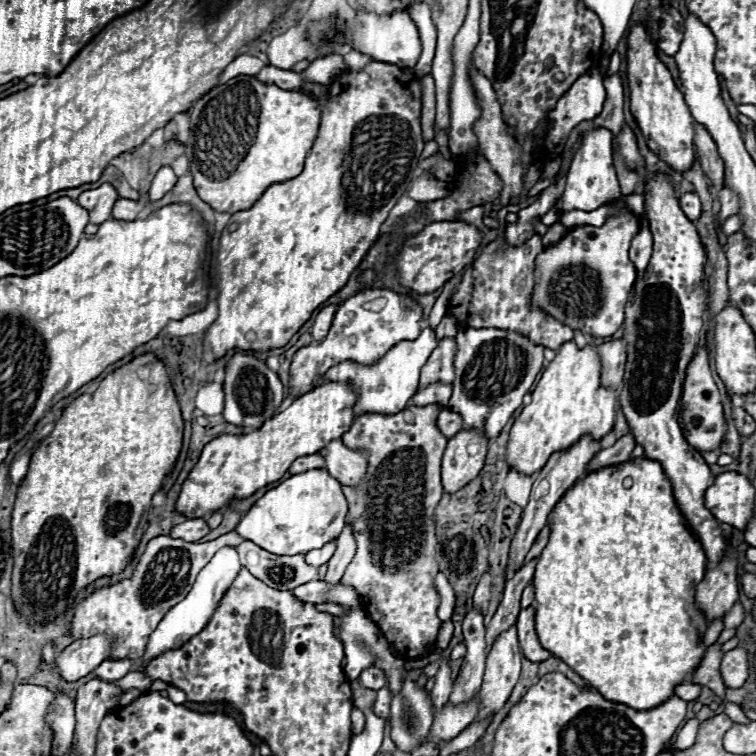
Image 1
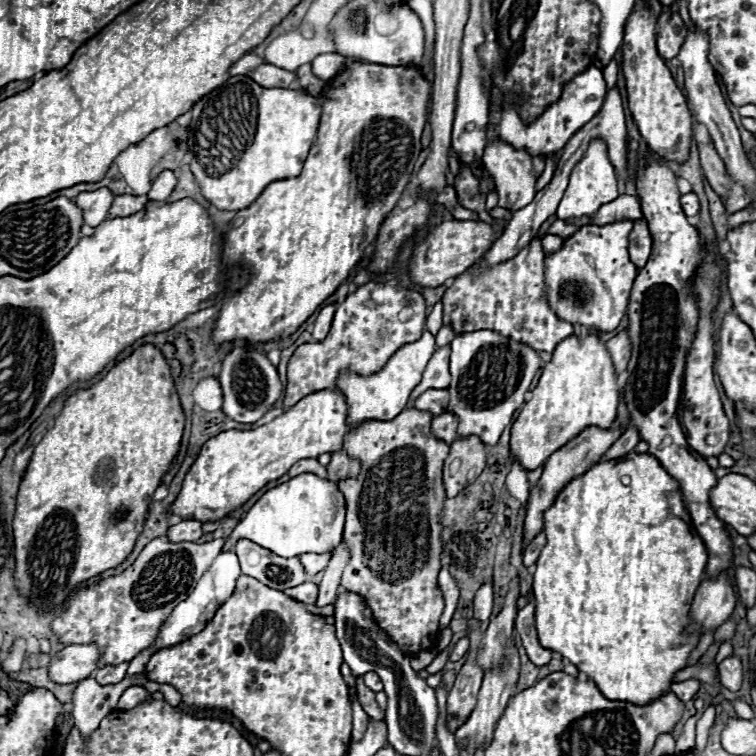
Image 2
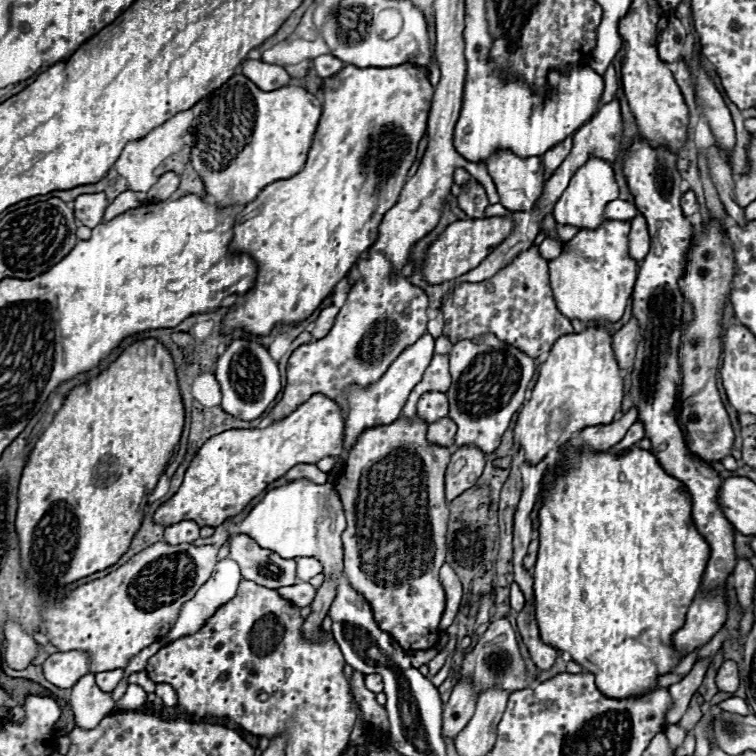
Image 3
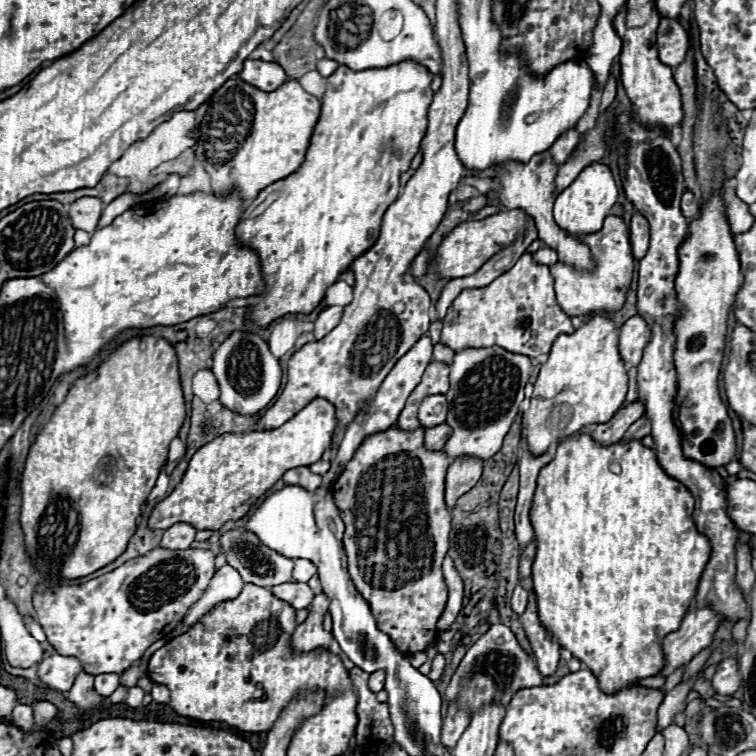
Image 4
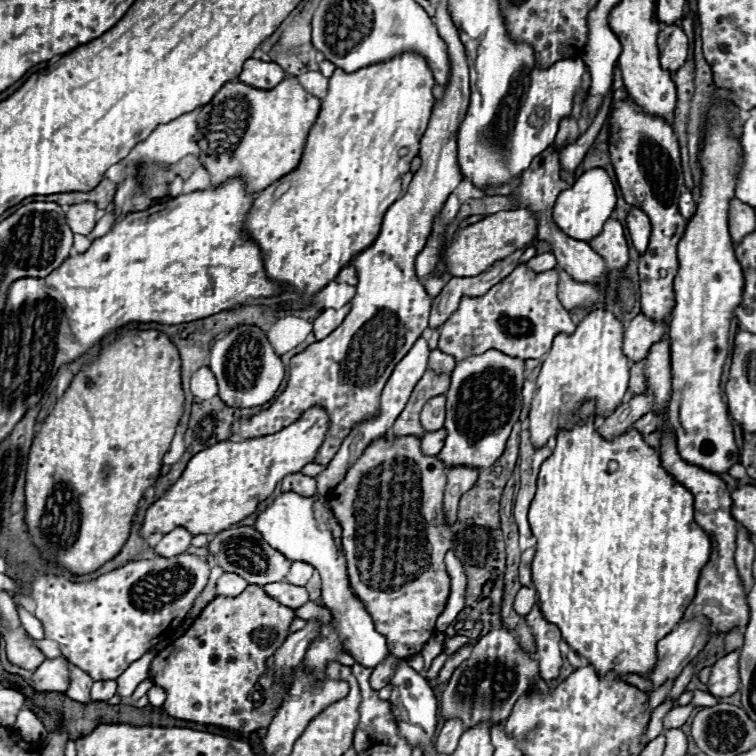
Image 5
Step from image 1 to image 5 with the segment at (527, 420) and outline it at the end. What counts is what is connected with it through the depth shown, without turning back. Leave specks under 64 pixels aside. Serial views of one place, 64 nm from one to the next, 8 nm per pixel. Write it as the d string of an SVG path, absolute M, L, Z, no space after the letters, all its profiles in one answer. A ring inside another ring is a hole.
M608 310L590 312L572 334L558 334L542 370L538 374L538 388L530 408L530 436L536 448L544 446L550 436L556 436L558 430L568 430L576 422L576 408L584 400L596 402L596 414L606 418L624 398L628 388L628 370L630 362L622 354L624 326Z

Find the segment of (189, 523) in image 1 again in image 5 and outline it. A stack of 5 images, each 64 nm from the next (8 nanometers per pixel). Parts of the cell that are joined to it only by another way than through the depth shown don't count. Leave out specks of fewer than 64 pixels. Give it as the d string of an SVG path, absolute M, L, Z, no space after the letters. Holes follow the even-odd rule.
M176 528L176 530L164 534L164 538L154 546L154 550L158 556L172 558L178 554L184 554L190 546L190 540L192 540L192 534L188 534L188 530Z

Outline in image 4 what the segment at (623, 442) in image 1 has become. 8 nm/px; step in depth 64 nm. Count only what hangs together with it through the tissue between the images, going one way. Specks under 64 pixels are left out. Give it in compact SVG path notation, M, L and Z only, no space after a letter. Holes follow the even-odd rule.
M642 416L640 420L636 420L636 422L626 430L624 440L632 440L632 438L640 440L640 438L644 438L644 436L648 436L648 434L650 434L650 420L648 420L646 416Z

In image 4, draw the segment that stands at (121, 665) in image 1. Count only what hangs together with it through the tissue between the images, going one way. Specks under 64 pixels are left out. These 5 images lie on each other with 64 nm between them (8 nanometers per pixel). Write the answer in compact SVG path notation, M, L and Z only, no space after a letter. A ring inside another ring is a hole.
M100 674L100 676L96 676L96 680L94 680L94 690L96 690L96 694L100 694L100 696L104 696L104 698L108 698L118 686L120 686L120 676L118 676L118 674Z

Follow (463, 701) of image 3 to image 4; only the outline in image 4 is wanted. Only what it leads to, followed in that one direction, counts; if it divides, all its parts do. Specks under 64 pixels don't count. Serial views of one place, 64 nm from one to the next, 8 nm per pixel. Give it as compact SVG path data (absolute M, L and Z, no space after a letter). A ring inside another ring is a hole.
M448 706L448 712L442 724L442 736L440 736L442 746L452 750L460 740L460 734L466 730L468 722L470 722L470 714L464 714L462 710L458 710L458 706Z

